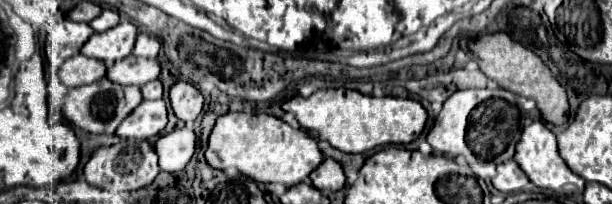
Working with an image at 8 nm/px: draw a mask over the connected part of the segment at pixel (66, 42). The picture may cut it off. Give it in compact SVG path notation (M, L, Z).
M72 19L58 21L46 39L46 57L48 57L48 45L58 47L62 59L78 55L82 45L90 39L92 33L94 29L88 23L78 23Z

